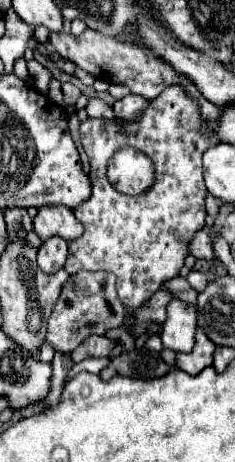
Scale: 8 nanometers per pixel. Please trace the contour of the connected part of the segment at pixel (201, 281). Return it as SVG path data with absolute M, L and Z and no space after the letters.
M191 270L189 276L187 276L187 282L197 290L197 292L203 292L203 288L207 286L207 278L203 272L197 272L197 270Z

